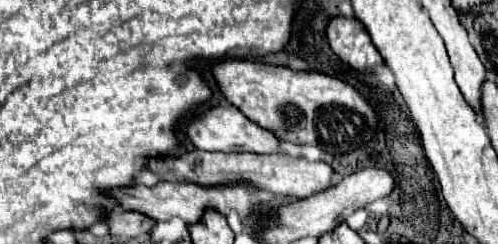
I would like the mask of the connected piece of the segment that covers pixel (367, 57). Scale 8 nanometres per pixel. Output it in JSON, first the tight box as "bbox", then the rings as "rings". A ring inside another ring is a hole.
{"bbox":[327,18,385,72],"rings":[[[333,18],[327,24],[327,38],[331,50],[339,56],[339,60],[353,70],[371,72],[377,66],[385,66],[369,38],[369,32],[359,20]]]}

